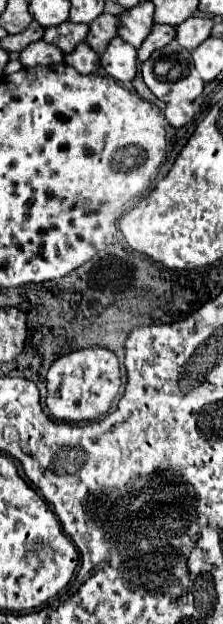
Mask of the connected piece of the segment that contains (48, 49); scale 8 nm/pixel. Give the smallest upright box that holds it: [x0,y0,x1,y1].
[20,41,64,67]

